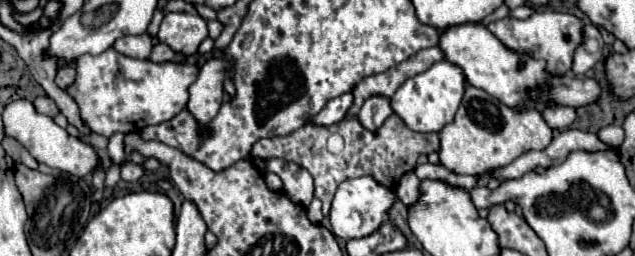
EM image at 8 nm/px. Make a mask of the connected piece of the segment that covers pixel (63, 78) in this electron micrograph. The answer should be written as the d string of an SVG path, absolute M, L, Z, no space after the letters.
M65 64L65 66L59 68L59 72L57 72L57 76L55 76L55 84L67 92L69 84L73 84L73 80L75 80L75 74L77 74L77 72L75 72L73 64Z

